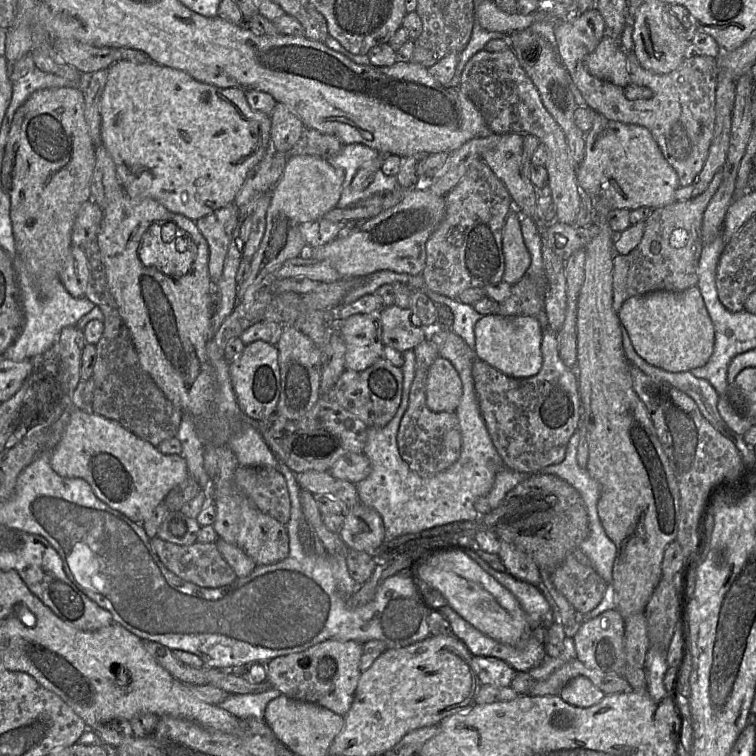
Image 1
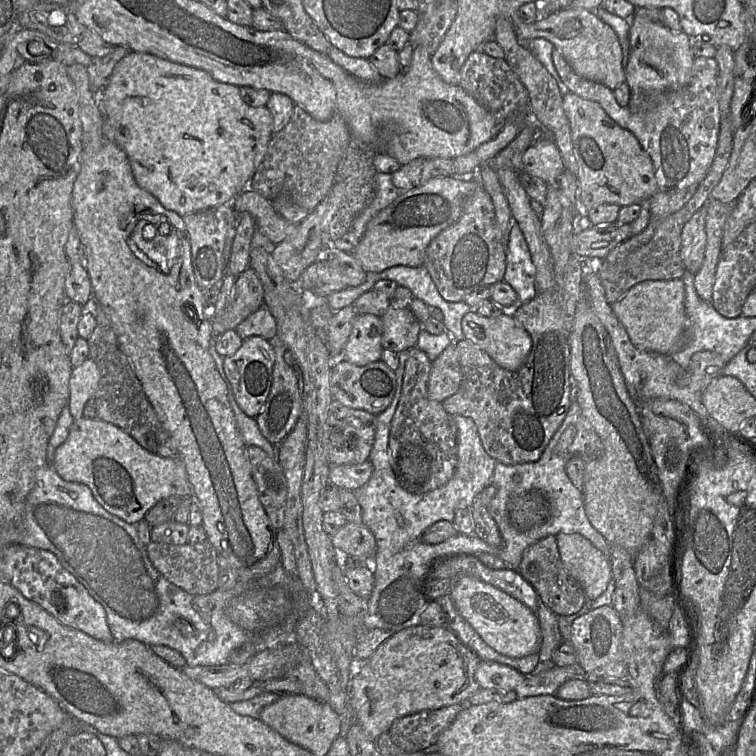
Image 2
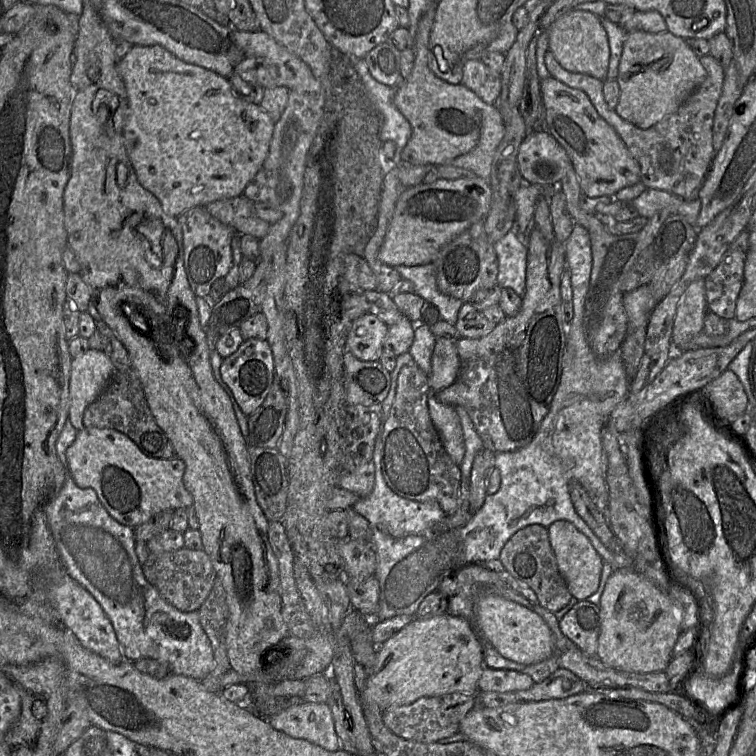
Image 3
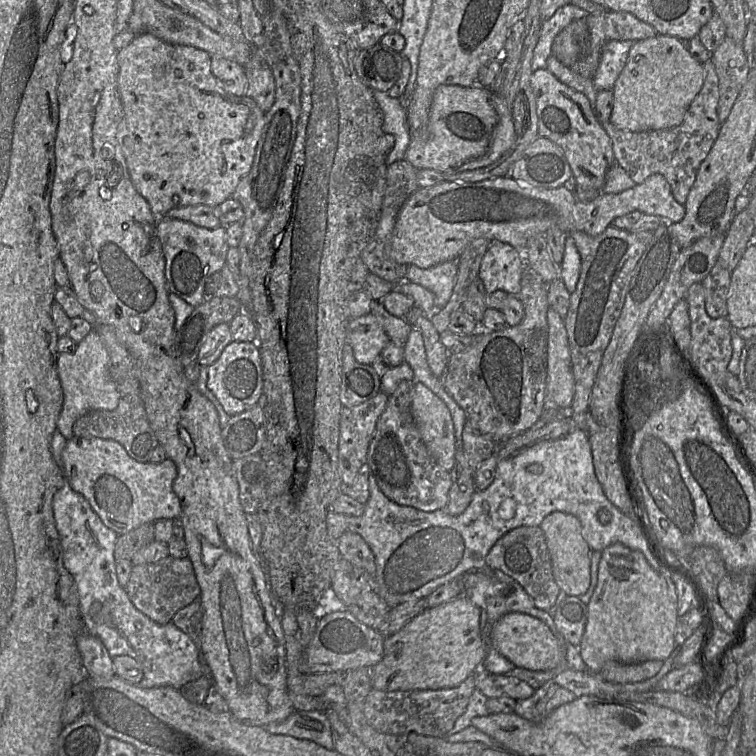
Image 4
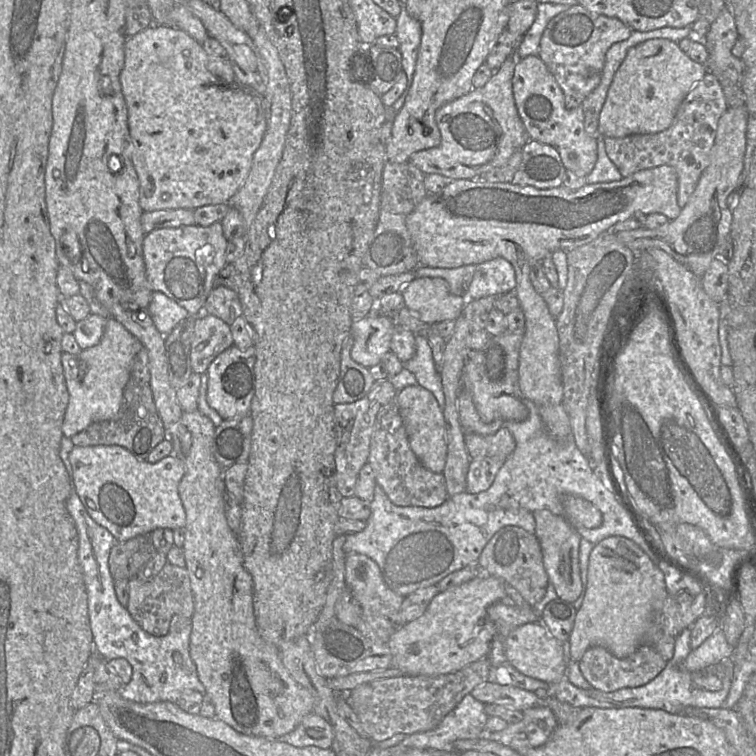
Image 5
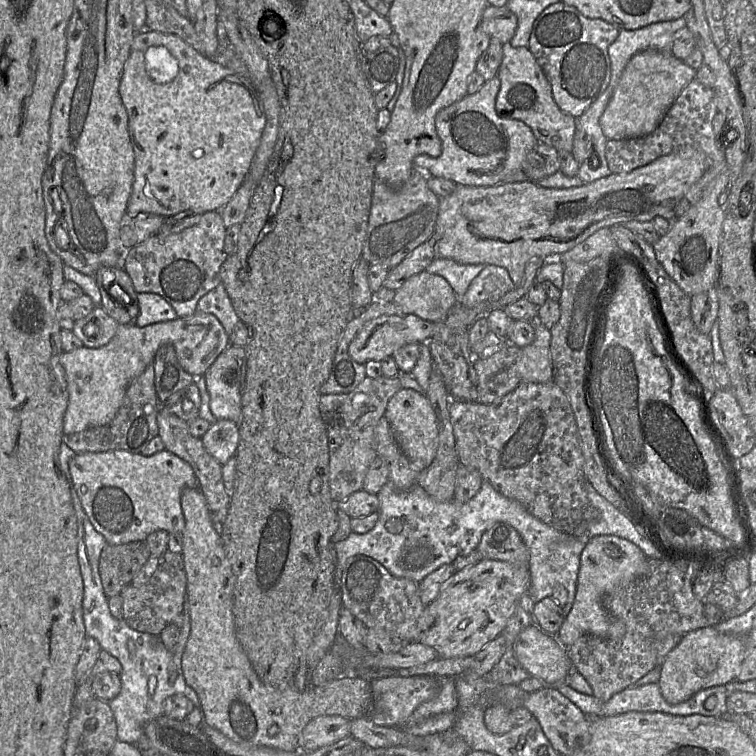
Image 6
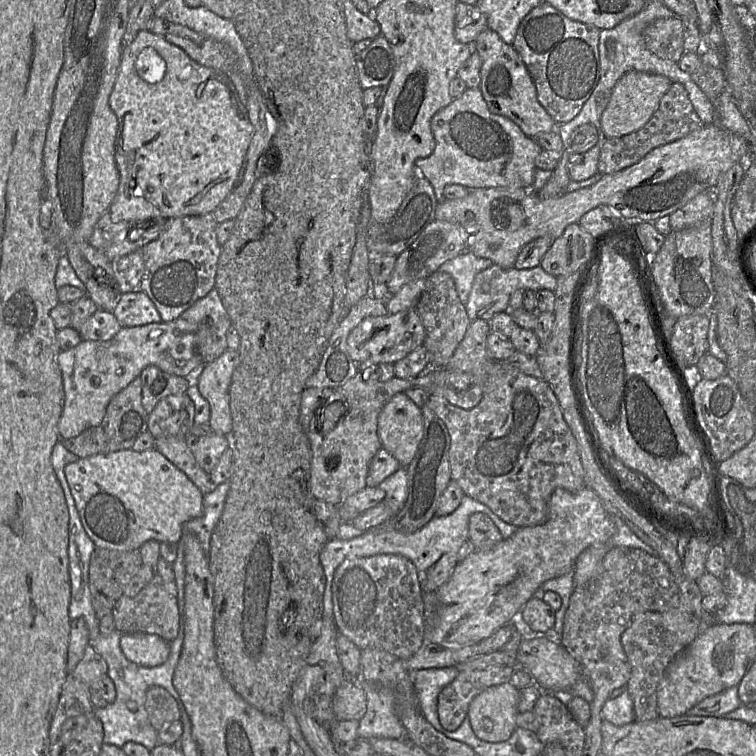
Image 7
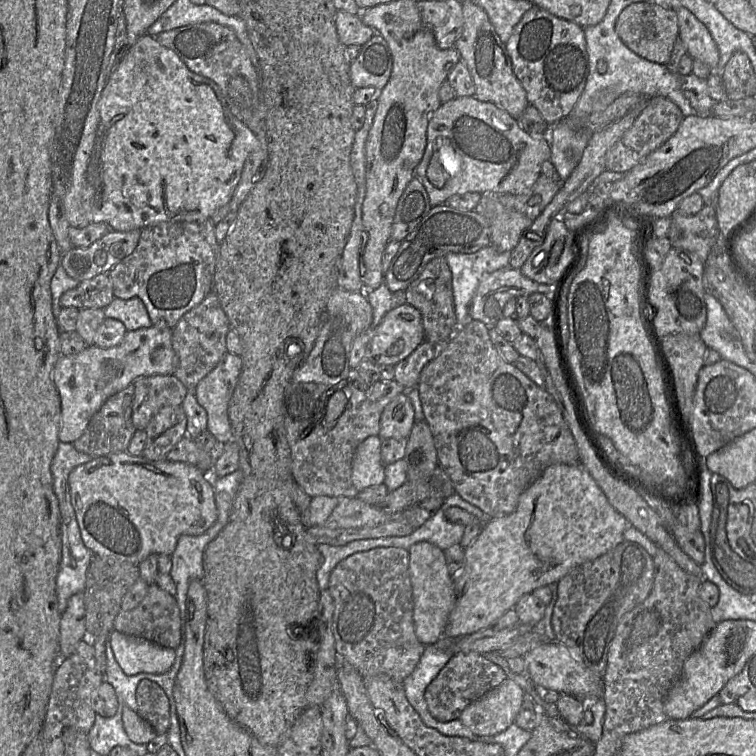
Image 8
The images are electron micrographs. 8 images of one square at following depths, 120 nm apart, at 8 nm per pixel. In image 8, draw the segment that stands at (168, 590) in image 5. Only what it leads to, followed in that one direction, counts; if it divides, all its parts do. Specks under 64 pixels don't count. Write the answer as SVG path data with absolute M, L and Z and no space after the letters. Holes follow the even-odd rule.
M156 583L150 584L146 595L135 608L119 611L114 620L113 629L163 647L177 648L180 643L180 616L176 596L161 589Z

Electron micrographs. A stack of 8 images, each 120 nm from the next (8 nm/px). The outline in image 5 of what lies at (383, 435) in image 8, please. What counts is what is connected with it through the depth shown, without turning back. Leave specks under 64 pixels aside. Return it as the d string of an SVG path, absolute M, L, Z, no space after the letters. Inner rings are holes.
M415 384L397 391L395 401L406 429L410 448L426 469L442 473L447 457L446 423L437 399L432 392Z

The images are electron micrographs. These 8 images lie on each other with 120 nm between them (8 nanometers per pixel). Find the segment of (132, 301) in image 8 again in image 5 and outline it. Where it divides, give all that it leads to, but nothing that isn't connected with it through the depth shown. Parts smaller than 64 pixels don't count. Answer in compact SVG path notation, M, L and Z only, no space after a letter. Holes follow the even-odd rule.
M153 291L148 314L157 330L164 336L171 333L179 322L190 315L185 308L160 291Z

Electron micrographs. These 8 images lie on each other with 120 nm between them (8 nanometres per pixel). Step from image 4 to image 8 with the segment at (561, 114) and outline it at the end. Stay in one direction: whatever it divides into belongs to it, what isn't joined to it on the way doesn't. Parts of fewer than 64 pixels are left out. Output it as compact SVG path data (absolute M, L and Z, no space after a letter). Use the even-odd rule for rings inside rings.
M465 1L462 3L463 29L456 40L456 48L472 76L475 84L475 97L482 102L491 102L505 110L514 119L518 119L529 105L526 92L515 76L512 61L506 45L500 40L486 12L476 4Z

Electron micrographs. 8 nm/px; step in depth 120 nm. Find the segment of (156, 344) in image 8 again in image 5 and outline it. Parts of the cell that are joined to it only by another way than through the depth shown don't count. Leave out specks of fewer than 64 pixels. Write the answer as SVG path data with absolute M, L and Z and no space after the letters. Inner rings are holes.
M204 313L191 316L199 316L195 321L191 342L191 367L194 373L201 375L207 372L209 365L220 353L233 345L233 338L230 325L217 316ZM108 317L98 344L81 349L78 353L62 352L61 363L69 393L62 424L64 436L70 439L90 424L112 419L118 413L134 359L142 348L144 347L138 338L116 319Z

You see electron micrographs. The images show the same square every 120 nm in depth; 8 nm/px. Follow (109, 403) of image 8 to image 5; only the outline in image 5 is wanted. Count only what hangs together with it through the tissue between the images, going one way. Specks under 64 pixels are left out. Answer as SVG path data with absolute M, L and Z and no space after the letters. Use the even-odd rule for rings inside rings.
M142 348L134 359L118 413L112 419L90 424L70 439L74 446L121 446L130 451L136 458L146 460L155 446L166 438L167 433L155 406L150 385L148 352L145 348Z

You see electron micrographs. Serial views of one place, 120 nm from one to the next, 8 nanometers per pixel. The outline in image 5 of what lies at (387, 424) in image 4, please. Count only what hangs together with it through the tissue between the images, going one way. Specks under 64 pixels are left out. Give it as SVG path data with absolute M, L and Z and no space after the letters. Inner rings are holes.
M395 399L382 406L377 413L368 462L374 471L377 484L397 506L435 508L442 505L448 498L444 475L426 469L410 448Z

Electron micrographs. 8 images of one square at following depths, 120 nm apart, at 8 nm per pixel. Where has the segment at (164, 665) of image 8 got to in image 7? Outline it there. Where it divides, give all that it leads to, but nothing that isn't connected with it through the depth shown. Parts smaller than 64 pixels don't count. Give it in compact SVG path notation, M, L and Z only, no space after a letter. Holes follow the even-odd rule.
M123 633L120 648L132 663L143 667L156 667L168 659L169 643L154 634Z

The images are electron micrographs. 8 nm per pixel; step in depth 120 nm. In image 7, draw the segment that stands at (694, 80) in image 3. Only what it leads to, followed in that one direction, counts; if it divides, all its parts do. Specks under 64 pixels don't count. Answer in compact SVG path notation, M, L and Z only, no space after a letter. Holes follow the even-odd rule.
M629 71L616 83L610 101L602 113L601 125L606 138L618 138L642 128L657 110L672 82L663 75Z

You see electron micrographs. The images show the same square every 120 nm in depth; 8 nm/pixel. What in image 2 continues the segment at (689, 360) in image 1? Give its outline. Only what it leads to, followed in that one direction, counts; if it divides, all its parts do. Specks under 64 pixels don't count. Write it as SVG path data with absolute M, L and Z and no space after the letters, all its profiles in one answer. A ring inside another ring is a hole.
M682 279L644 281L630 288L612 310L638 349L670 356L681 347L686 321Z

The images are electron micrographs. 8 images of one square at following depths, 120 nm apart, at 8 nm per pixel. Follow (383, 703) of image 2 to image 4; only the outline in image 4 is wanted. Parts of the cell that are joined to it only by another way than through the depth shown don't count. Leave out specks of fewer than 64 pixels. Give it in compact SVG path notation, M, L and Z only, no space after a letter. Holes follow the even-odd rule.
M461 595L449 602L441 604L436 607L425 609L419 615L410 620L402 629L393 635L386 637L384 641L384 655L383 658L372 667L372 686L373 688L381 691L410 691L410 690L438 690L454 688L461 684L468 676L474 673L478 673L482 662L486 656L488 650L487 639L484 638L481 632L481 623L484 621L484 614L482 611L475 606L467 597Z

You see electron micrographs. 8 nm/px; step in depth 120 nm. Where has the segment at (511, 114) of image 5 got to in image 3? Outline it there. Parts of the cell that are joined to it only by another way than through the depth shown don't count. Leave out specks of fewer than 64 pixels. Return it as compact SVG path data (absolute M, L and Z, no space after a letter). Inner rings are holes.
M433 1L422 15L414 38L414 65L408 79L395 89L394 104L411 125L412 135L401 152L401 162L408 165L452 165L471 170L490 182L491 166L498 145L505 135L505 124L497 105L487 104L463 84L441 80L428 66L429 38L438 1Z

